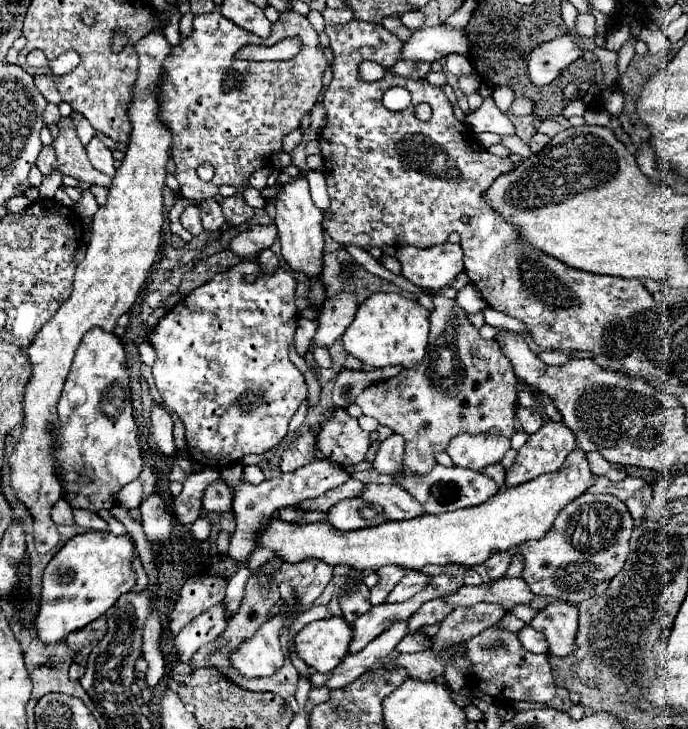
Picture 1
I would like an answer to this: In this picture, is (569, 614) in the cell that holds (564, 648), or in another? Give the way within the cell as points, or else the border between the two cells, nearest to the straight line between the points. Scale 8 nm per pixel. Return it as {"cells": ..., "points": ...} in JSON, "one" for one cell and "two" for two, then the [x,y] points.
{"cells":"one","points":[[568,631]]}

